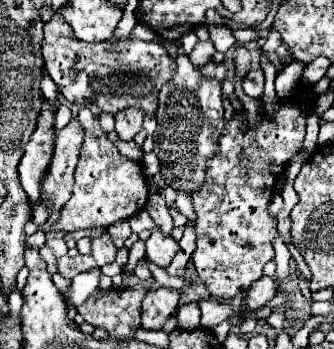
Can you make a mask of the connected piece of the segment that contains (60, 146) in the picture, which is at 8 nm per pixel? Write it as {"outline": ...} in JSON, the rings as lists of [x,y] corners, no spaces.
{"outline":[[[77,119],[55,133],[55,153],[43,179],[43,201],[51,201],[51,211],[61,209],[73,191],[73,171],[83,145],[83,129]]]}

